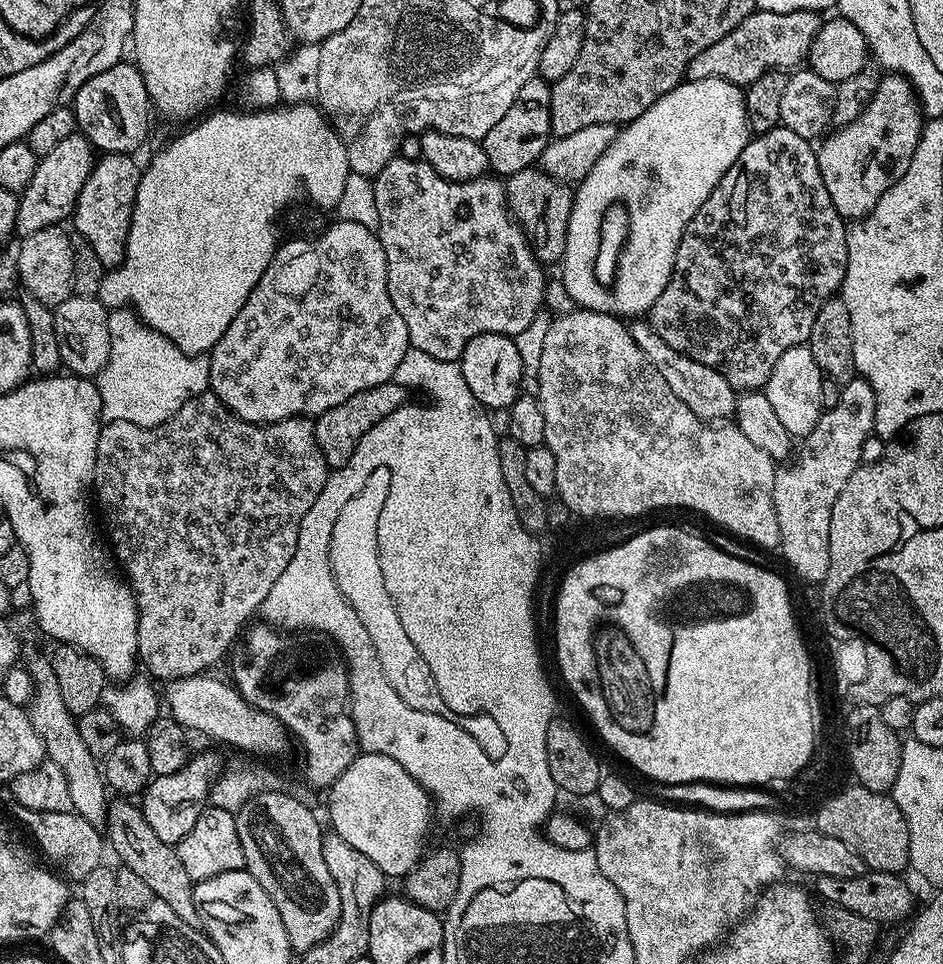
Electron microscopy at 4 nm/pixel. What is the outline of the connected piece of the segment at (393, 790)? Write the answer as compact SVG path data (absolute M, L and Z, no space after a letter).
M361 751L354 758L354 762L350 762L346 770L342 770L342 774L331 788L327 789L326 796L328 796L328 820L332 823L331 831L346 838L346 842L350 842L354 850L366 854L366 858L370 858L370 862L374 862L374 866L378 866L385 877L407 876L408 871L424 855L426 851L424 839L428 836L428 827L432 824L432 816L434 817L434 801L418 781L410 778L410 774L406 774L406 770L402 770L402 766L394 762L394 758L386 758L386 754L381 752Z

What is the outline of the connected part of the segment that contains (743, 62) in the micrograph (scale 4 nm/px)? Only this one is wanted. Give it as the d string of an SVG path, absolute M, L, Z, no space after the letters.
M754 11L745 20L738 22L730 34L718 38L714 46L706 46L702 54L695 56L688 67L687 79L722 78L731 84L747 86L767 72L799 69L805 63L821 23L819 12L774 14Z

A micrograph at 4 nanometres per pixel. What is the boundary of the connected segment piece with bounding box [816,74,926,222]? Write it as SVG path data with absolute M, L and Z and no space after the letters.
M895 74L883 78L885 80L877 83L874 94L868 99L868 105L848 124L832 130L836 132L829 131L816 148L816 161L826 194L830 194L830 202L848 222L867 216L878 198L906 174L906 166L910 166L910 158L926 123L912 83Z

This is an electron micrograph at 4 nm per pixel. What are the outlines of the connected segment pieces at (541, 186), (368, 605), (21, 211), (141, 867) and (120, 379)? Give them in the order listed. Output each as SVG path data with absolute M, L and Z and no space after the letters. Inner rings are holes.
M533 166L518 170L518 174L503 181L508 210L516 225L524 232L533 255L545 266L559 265L564 259L566 234L570 210L572 209L573 189L563 180L556 180Z
M386 467L374 470L370 478L366 478L366 486L350 498L346 506L342 506L342 517L352 516L352 536L343 536L339 531L330 534L330 570L334 574L334 582L338 582L338 590L354 606L358 618L362 618L362 626L366 626L367 633L374 644L374 650L378 650L378 662L382 662L382 674L386 674L386 682L398 690L398 698L406 702L406 706L414 706L414 710L422 710L430 714L448 716L449 711L446 702L442 702L442 694L438 694L438 682L434 682L434 674L430 666L418 654L418 649L414 647L414 642L406 638L406 629L402 626L402 618L398 618L398 610L386 594L386 582L382 582L382 566L378 562L378 517L382 514L382 506L386 506L386 494L390 494L390 470Z
M79 131L70 133L50 154L39 157L34 170L34 178L19 193L18 222L15 235L23 238L34 234L34 230L42 230L60 226L71 217L76 208L78 194L82 194L82 186L86 186L86 178L90 178L92 167L98 159L93 144ZM64 220L64 221L63 221Z
M116 798L109 803L106 840L111 851L112 848L116 851L116 856L120 859L119 863L125 868L134 870L134 874L140 875L146 881L146 886L150 886L155 899L166 902L166 906L170 906L170 910L174 910L174 914L178 914L182 922L195 925L201 923L200 911L192 901L194 881L182 867L182 858L178 858L175 847L162 842L162 838L154 834L150 822L146 822L144 809L139 803L128 798Z
M127 307L109 311L110 352L108 361L98 375L102 398L101 417L105 421L134 422L143 428L153 428L166 422L190 398L209 391L208 356L188 356L174 342L160 335Z

